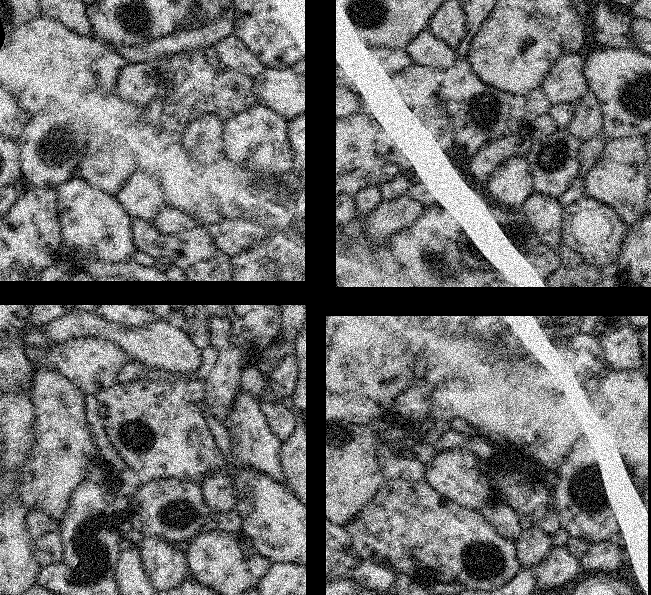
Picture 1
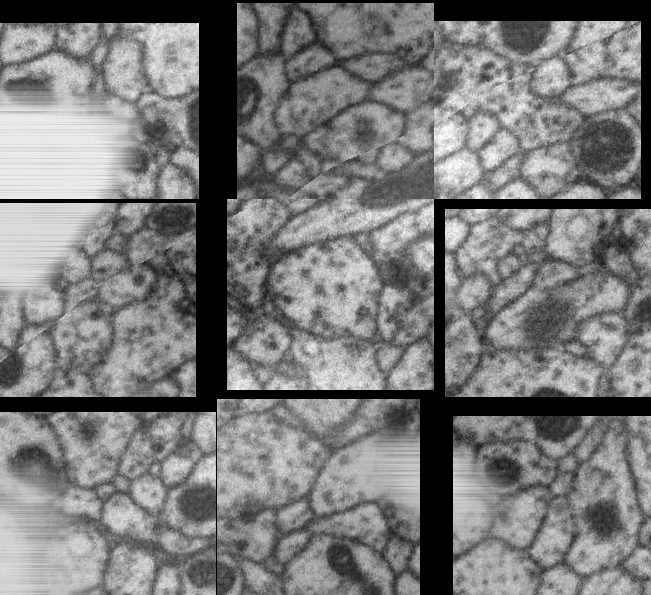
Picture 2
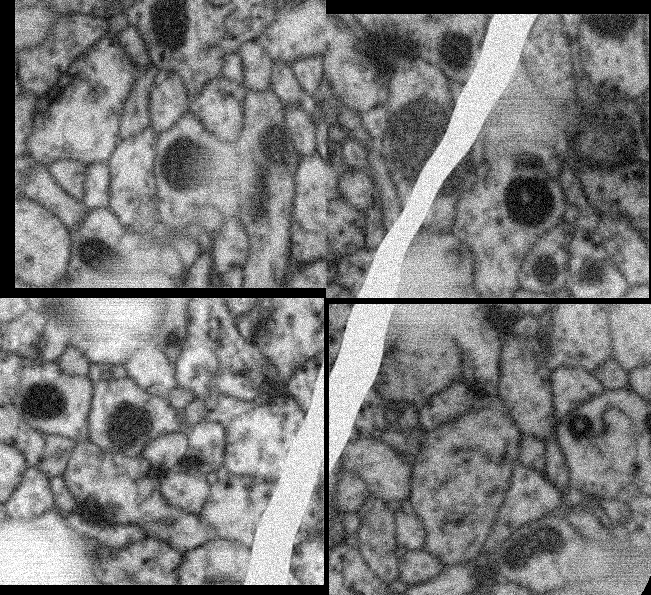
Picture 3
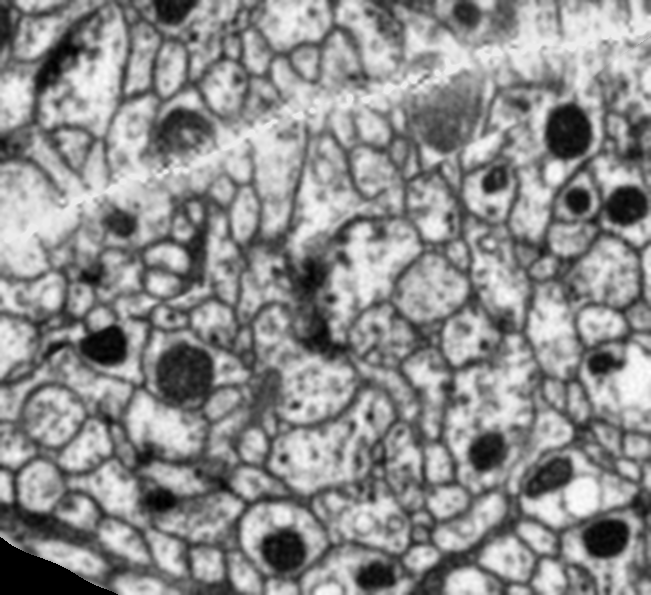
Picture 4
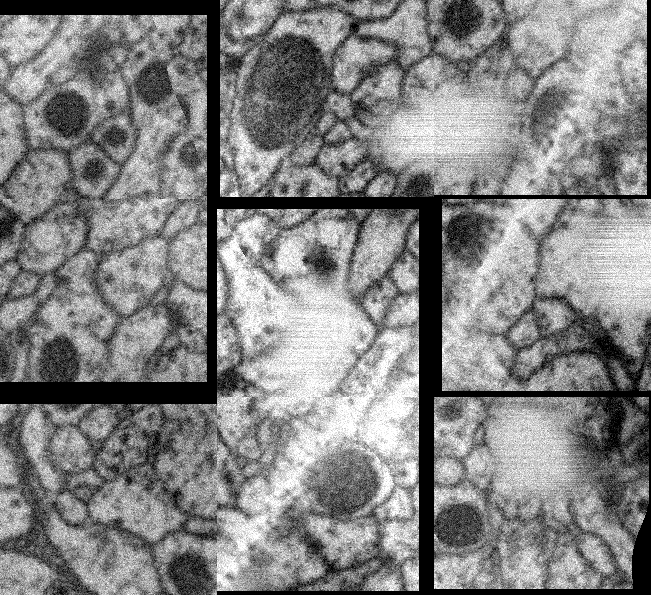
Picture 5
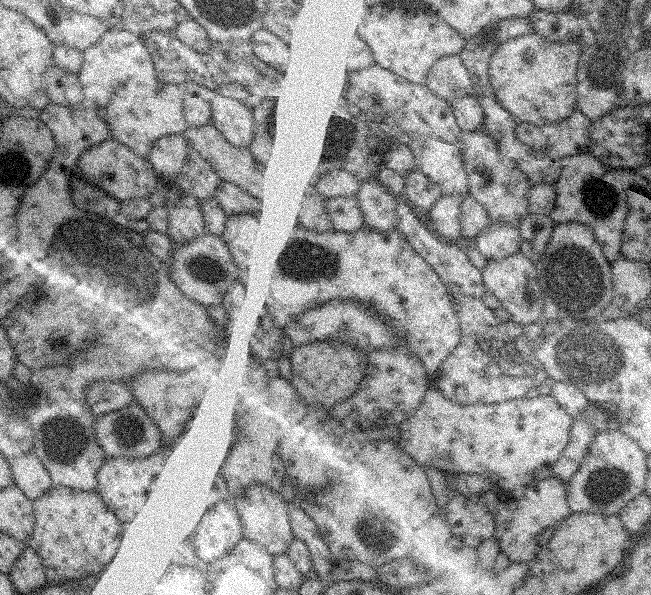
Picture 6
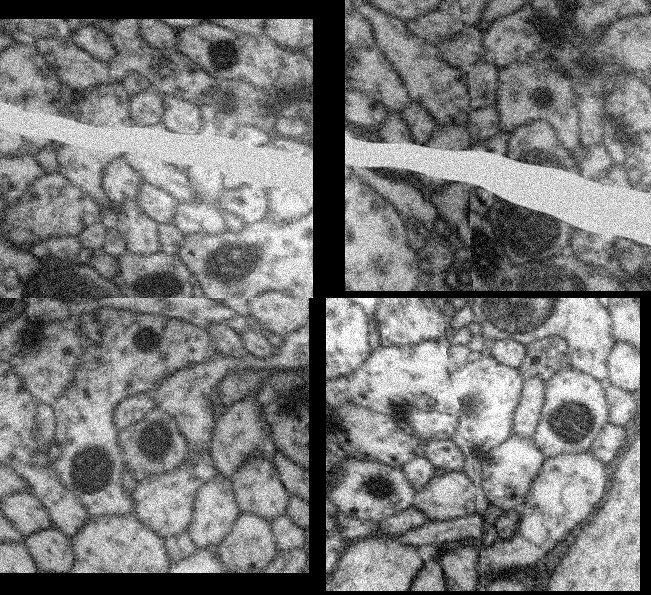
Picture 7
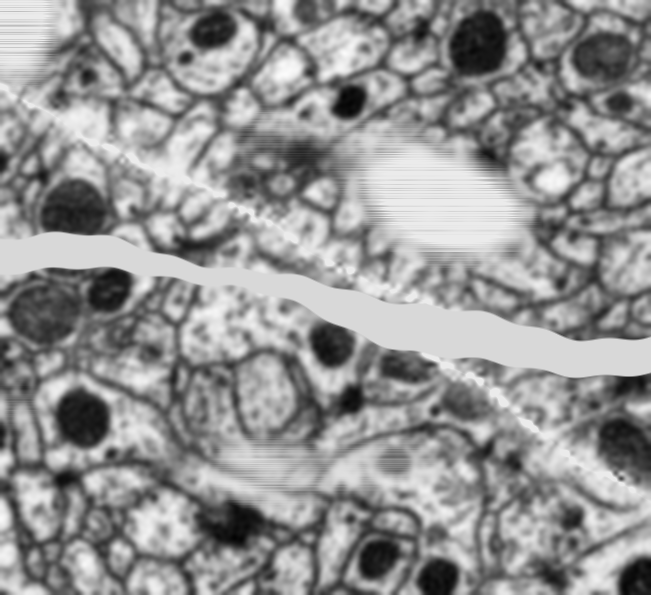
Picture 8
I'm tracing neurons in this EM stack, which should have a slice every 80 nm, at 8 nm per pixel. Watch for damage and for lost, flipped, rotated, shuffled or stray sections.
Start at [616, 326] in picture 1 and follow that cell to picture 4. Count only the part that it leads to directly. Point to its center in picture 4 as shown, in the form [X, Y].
[254, 446]

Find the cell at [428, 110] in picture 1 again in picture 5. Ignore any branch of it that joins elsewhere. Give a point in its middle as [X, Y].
[501, 301]

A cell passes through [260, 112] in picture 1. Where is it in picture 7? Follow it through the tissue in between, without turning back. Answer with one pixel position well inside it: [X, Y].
[183, 119]

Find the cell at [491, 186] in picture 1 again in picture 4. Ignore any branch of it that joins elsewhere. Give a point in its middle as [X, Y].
[159, 283]

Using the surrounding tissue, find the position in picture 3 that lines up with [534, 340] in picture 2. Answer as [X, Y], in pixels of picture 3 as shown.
[456, 175]

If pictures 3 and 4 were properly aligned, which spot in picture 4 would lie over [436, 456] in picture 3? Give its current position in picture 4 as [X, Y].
[457, 385]

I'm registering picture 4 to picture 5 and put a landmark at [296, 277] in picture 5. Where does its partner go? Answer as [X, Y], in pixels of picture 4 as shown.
[370, 209]

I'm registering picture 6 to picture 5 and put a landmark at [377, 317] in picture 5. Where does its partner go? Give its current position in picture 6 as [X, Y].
[373, 222]

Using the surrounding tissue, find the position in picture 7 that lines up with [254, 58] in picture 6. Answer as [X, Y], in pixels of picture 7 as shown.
[150, 47]

